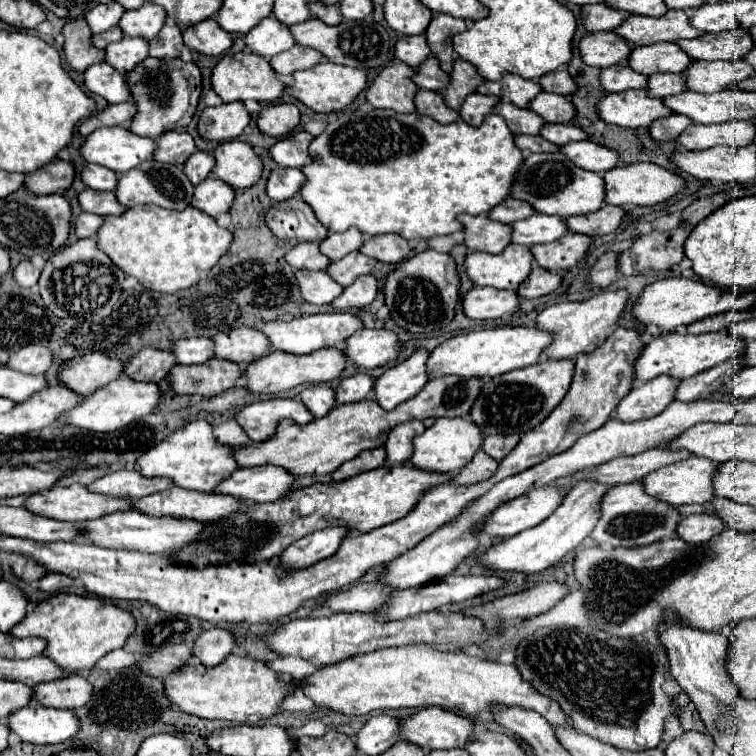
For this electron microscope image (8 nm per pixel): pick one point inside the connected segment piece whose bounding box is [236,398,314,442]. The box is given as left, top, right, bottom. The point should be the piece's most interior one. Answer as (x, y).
(258, 420)

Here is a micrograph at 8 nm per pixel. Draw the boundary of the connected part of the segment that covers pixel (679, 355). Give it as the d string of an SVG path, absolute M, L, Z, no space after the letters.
M726 330L724 332L700 334L700 336L678 334L678 332L670 332L666 336L660 334L650 344L646 344L642 348L638 360L634 362L632 378L634 378L634 382L648 382L660 374L666 374L666 376L672 376L676 380L684 380L684 378L690 378L698 372L714 368L714 366L718 366L730 358L742 356L742 352L744 352L744 342L730 338Z

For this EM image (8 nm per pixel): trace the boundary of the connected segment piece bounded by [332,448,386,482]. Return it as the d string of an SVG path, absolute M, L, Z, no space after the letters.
M374 448L374 450L364 450L360 452L356 458L344 462L340 468L336 468L336 472L332 472L332 480L340 482L346 480L350 476L356 476L360 472L368 472L374 468L380 468L386 460L386 452L384 448Z

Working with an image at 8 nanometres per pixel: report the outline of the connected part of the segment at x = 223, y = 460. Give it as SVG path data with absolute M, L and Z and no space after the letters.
M202 420L190 422L158 446L144 452L136 460L136 466L144 478L170 478L174 486L198 492L210 492L216 484L220 484L220 480L224 480L224 476L228 476L228 472L238 468L236 460L232 460L232 448L216 442L212 436L212 426Z

